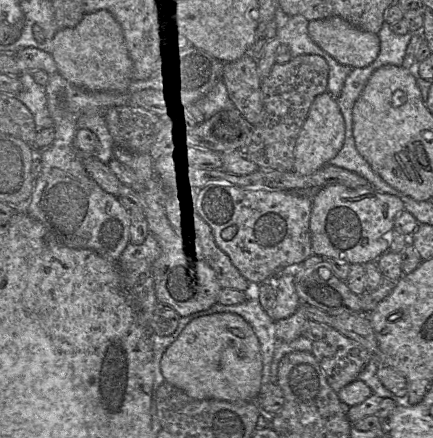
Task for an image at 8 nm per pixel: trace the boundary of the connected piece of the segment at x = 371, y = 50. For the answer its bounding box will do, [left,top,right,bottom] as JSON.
[308,16,380,68]

